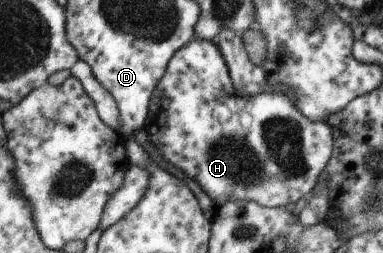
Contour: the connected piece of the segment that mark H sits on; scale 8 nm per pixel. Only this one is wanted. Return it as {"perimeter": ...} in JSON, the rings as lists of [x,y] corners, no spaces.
{"perimeter":[[[197,36],[175,52],[168,62],[164,75],[153,91],[144,129],[149,135],[151,144],[153,144],[159,154],[161,154],[161,158],[163,158],[165,162],[179,168],[187,178],[195,180],[195,182],[199,184],[199,188],[201,188],[209,198],[212,198],[214,204],[218,207],[227,204],[227,201],[236,201],[237,203],[255,201],[263,207],[285,207],[287,204],[295,204],[305,195],[311,194],[315,188],[320,174],[324,171],[324,168],[331,158],[335,141],[335,136],[333,136],[328,123],[309,120],[306,116],[303,116],[303,113],[296,107],[294,100],[283,93],[267,90],[252,97],[238,95],[234,90],[234,84],[232,83],[227,63],[216,41],[199,39]]]}

